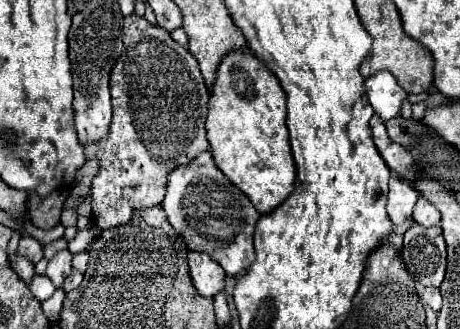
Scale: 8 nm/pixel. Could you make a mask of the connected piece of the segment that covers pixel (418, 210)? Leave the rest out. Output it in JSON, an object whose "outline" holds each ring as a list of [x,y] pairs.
{"outline":[[[419,195],[417,203],[415,203],[413,221],[419,223],[419,225],[423,225],[423,227],[435,227],[435,225],[439,225],[439,213],[437,213],[437,209],[423,195]]]}

